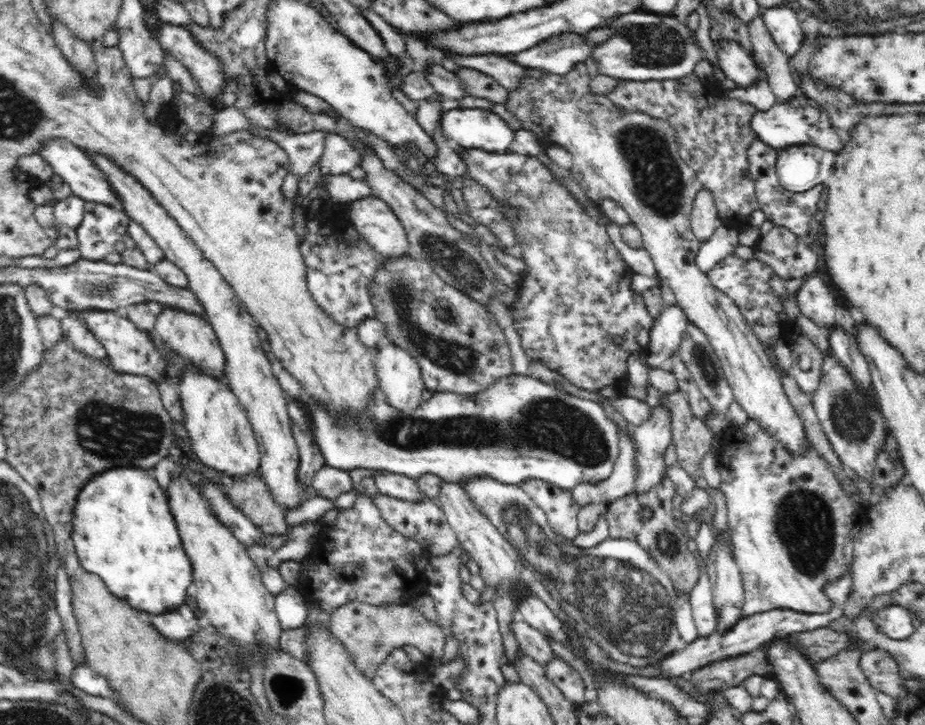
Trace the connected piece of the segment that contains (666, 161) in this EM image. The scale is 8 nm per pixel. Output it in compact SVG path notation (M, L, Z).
M576 63L565 75L555 75L540 69L526 69L517 89L508 93L506 108L530 130L537 139L544 138L563 146L573 157L570 170L578 184L584 188L591 200L611 198L625 209L641 232L643 248L648 251L660 282L670 287L675 294L676 304L685 312L689 322L695 324L707 336L712 349L716 352L725 375L732 387L735 402L738 402L750 420L756 421L762 429L778 439L786 451L792 455L803 453L807 447L805 426L790 400L786 397L780 375L772 367L764 347L752 331L738 305L712 285L706 273L696 265L696 254L700 250L701 240L696 238L690 226L690 216L696 193L702 189L700 176L680 157L680 145L677 142L674 127L666 119L652 117L644 111L626 112L610 101L608 95L590 91L590 74L585 63Z

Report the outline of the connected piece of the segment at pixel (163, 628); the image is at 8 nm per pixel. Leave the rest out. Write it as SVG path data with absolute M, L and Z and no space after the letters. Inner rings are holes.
M181 606L169 613L156 614L149 612L148 615L154 629L172 641L184 640L200 629L199 618L194 615L192 620L186 620L181 614Z

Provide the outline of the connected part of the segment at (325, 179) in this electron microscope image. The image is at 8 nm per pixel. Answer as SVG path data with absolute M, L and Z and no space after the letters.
M348 174L326 175L321 178L321 182L333 201L349 203L372 194L372 187L364 179L354 179Z

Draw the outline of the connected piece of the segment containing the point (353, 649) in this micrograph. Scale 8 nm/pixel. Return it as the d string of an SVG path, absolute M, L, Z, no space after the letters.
M353 600L333 610L329 627L332 634L344 645L348 658L352 659L352 663L370 680L373 680L376 669L390 652L406 644L418 648L430 662L430 668L445 663L442 660L447 635L445 630L440 625L428 623L412 604L376 606Z

